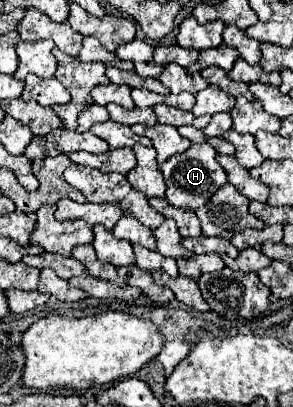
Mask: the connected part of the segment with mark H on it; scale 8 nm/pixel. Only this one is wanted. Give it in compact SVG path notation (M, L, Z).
M192 144L186 152L168 158L160 166L160 172L162 172L164 182L168 186L166 200L172 206L178 206L184 210L196 210L196 208L204 206L212 198L212 194L228 182L226 172L216 162L216 150L210 144Z

